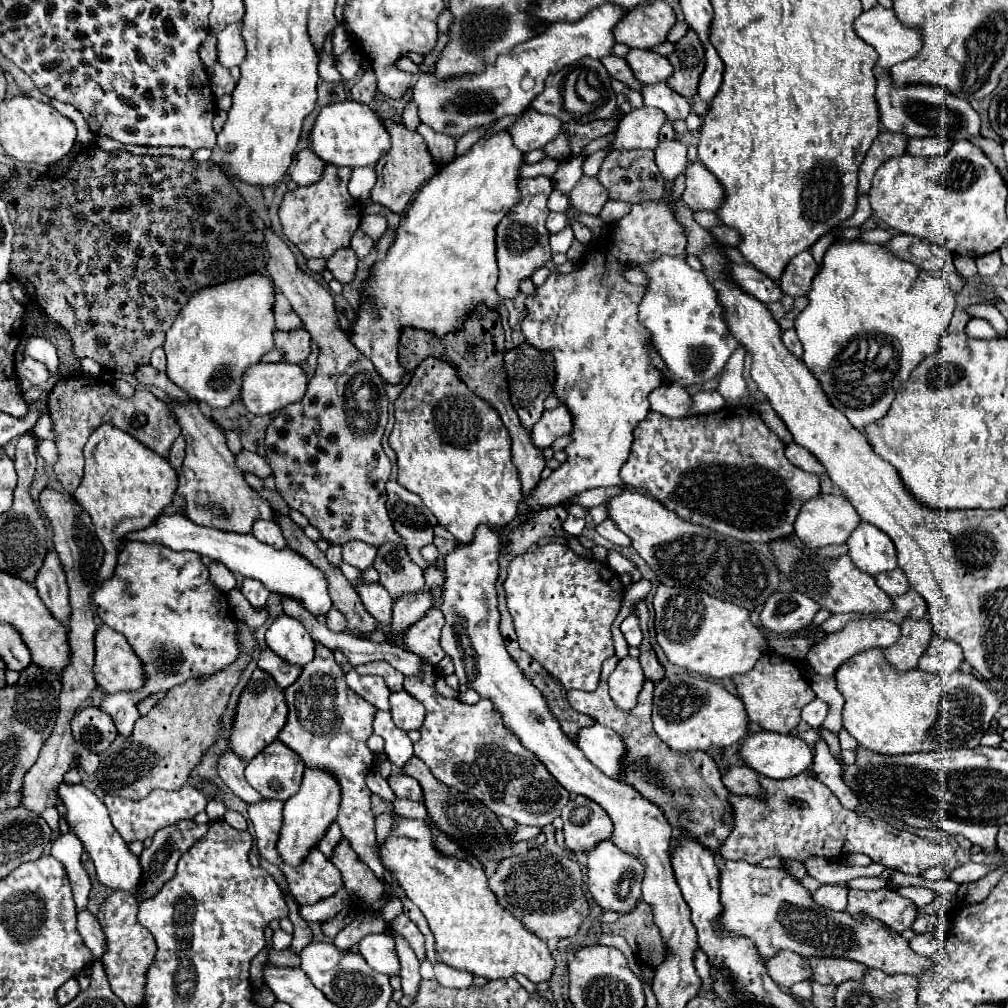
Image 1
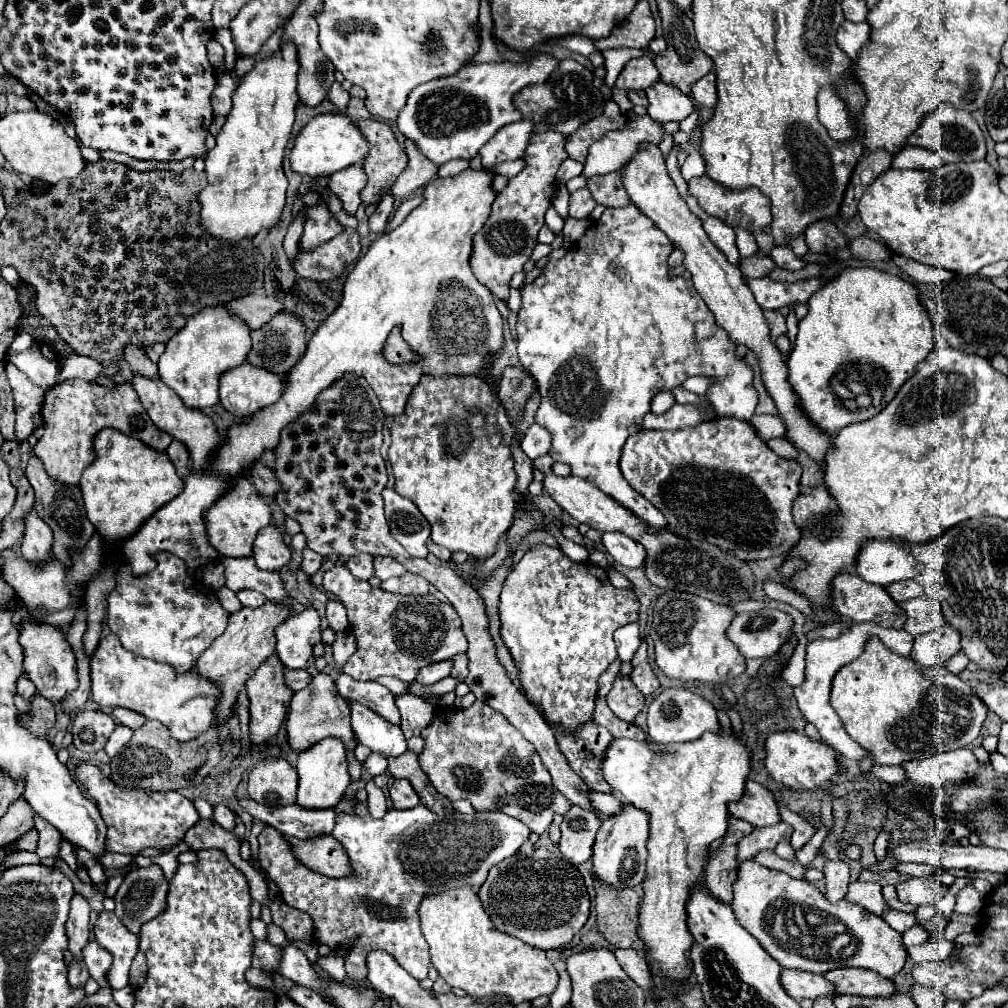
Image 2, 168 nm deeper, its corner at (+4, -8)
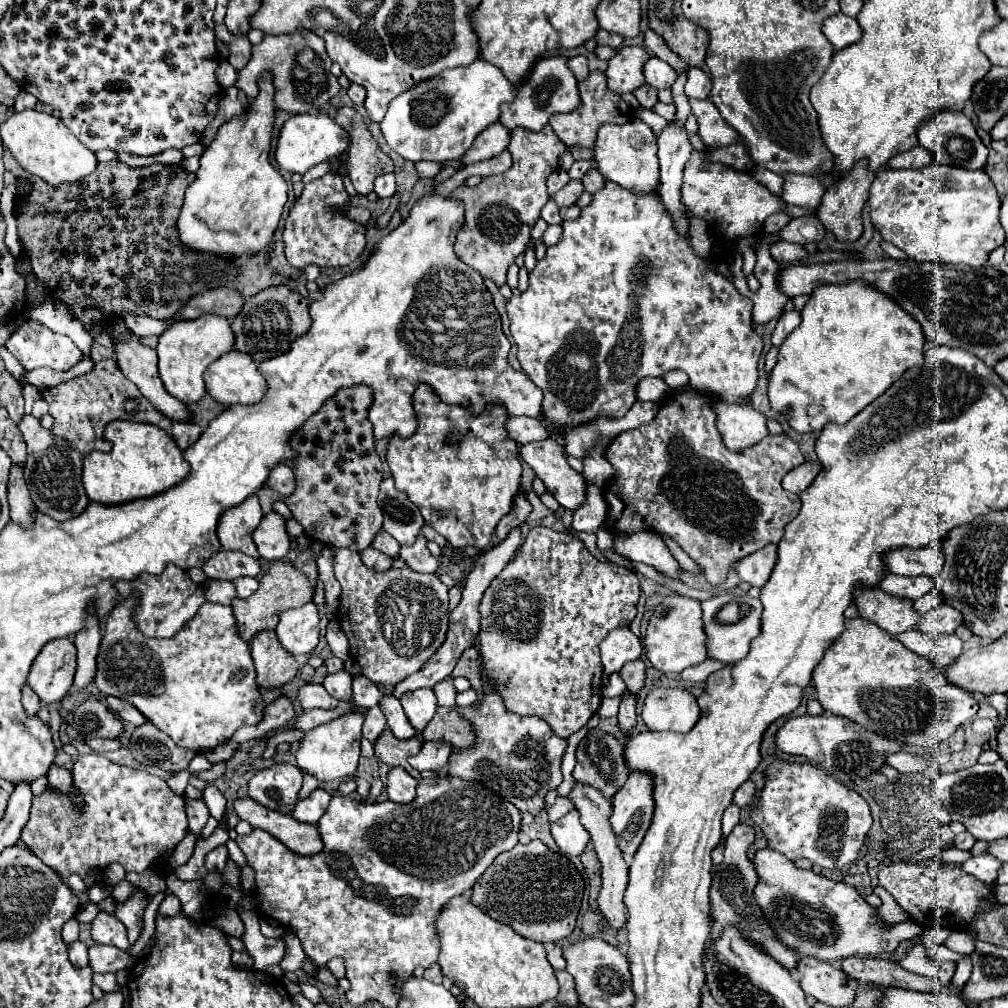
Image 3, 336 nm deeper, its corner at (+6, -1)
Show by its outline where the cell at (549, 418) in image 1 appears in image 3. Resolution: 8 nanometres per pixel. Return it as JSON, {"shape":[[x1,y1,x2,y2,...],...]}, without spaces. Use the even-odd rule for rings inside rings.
{"shape":[[512,416,506,426,510,432,510,438,514,438,520,446,528,444,528,442,542,442,548,438,546,430,544,430,542,422,538,422,538,418]]}

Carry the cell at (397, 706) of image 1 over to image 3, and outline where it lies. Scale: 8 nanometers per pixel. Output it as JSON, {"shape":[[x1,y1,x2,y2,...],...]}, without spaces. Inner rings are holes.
{"shape":[[432,688,406,692,406,694,402,694,400,704,410,720,410,726,416,732,422,732,428,726,428,722,432,720,432,716,436,714,436,708,438,708]]}

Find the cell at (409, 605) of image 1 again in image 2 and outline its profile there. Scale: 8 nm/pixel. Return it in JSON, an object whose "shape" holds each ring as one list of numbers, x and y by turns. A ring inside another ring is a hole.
{"shape":[[406,571,404,575,396,577,396,579,388,579,388,581,382,581,380,585,384,591,390,591,390,593,408,593,408,595,426,595,428,593,428,587,430,583,420,577,420,575,412,575,410,571]]}

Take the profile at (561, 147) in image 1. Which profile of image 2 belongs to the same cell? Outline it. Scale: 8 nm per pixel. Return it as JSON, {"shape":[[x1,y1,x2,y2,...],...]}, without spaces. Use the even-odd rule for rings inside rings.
{"shape":[[556,131,534,133,522,159,526,167,508,181,506,189,500,191,492,203,492,213,488,223,474,235,472,243,472,273,476,279,486,285,492,295,500,299,508,299,510,279,514,273,522,271,524,263,530,259,538,231,544,227,544,213,548,211,554,191,556,191,556,171,560,163,568,157,564,151,564,139]]}

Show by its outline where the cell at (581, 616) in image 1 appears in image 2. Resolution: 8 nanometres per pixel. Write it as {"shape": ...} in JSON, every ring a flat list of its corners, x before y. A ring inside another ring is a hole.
{"shape":[[538,543,530,547,530,551,526,551,526,555,514,565,500,593,500,637,512,653,526,697,540,707,542,715,552,727,572,733,592,719,598,677,616,659,616,645,612,635,618,627,638,621,638,611,640,601,632,589,614,587,602,567,590,561,572,561,562,553,560,547]]}

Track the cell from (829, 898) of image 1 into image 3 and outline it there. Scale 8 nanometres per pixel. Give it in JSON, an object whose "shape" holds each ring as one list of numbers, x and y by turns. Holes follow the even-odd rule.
{"shape":[[774,762,768,766,766,784,764,784,758,804,754,806,752,820,762,828,768,840,768,846,772,850,788,856,790,860,808,858,826,870,842,870,848,864,852,864,858,858,864,836,872,826,868,802,858,792,836,782,834,778,830,778,824,770,816,766,786,764,786,762]]}

